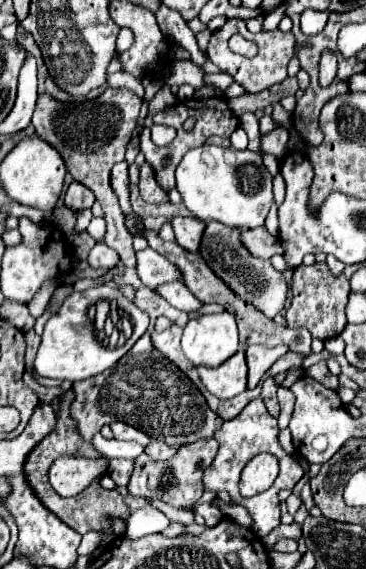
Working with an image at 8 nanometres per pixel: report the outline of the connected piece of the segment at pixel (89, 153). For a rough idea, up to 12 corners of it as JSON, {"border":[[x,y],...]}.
{"border":[[111,89],[83,103],[41,93],[31,119],[89,187],[103,243],[135,267],[133,235],[109,183],[141,103]]}

